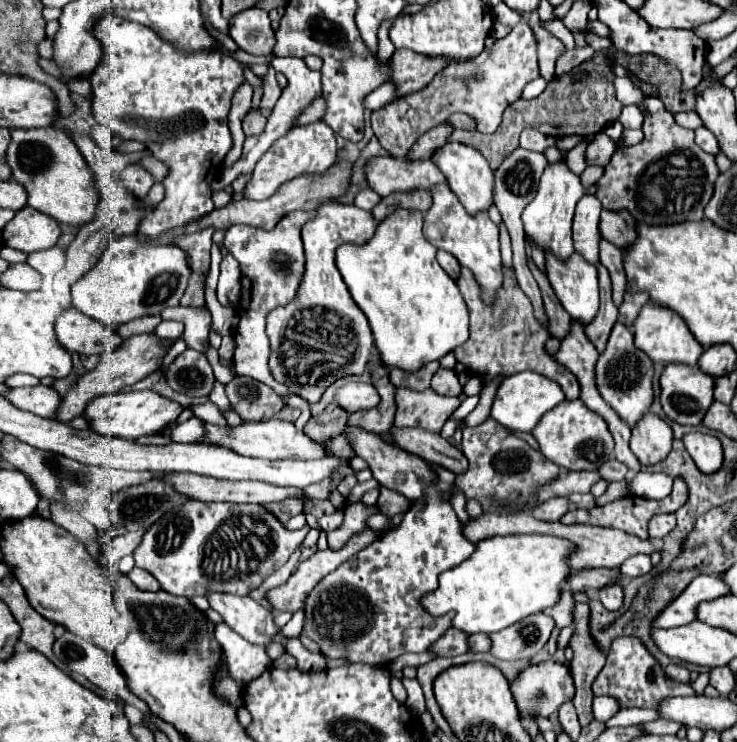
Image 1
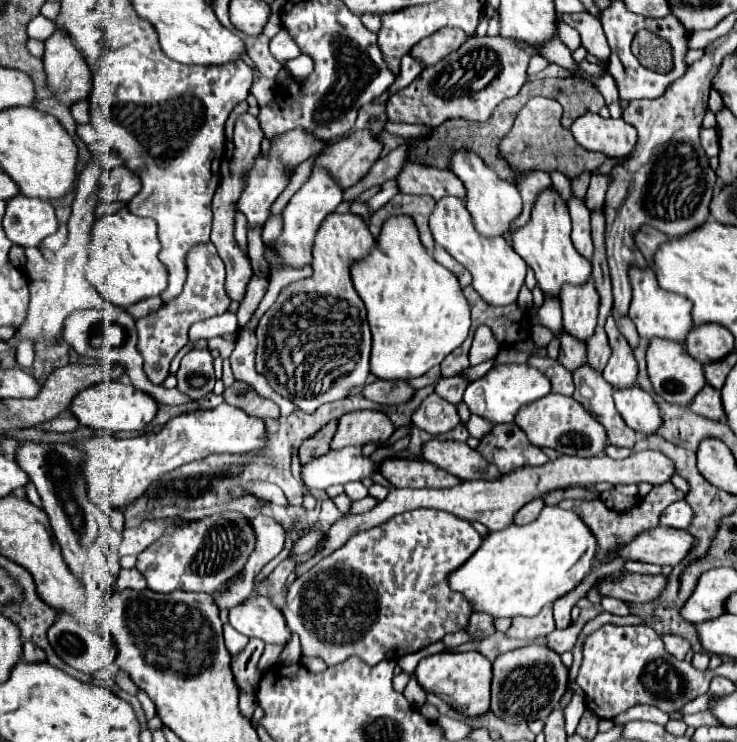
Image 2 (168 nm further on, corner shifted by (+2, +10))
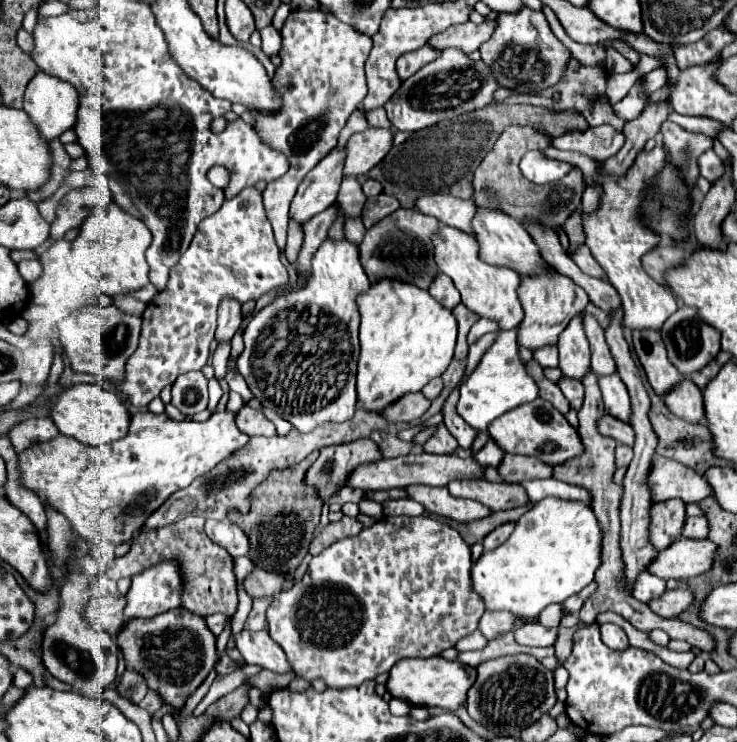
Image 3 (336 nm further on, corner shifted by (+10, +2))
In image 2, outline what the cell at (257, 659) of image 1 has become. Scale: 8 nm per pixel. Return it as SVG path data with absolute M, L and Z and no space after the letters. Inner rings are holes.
M224 624L224 640L226 640L226 648L232 656L236 656L248 644L248 638L244 634L236 632L230 624Z

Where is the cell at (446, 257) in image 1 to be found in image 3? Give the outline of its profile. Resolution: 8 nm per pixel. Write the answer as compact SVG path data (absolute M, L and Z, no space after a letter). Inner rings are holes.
M442 272L436 276L436 280L430 284L428 290L440 304L444 304L446 308L454 308L456 304L460 304L460 292L456 292L456 286L452 284L452 280L448 280L448 276L444 276Z

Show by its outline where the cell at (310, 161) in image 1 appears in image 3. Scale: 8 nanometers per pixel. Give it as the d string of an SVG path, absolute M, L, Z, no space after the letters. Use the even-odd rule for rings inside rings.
M254 186L244 188L238 196L226 200L222 208L208 216L204 222L200 222L198 232L190 244L190 248L180 256L178 264L170 270L170 282L168 286L156 294L156 298L148 304L144 316L142 316L142 334L140 334L140 346L130 356L126 364L126 378L124 382L116 384L118 390L128 394L130 402L134 406L146 406L152 398L160 394L160 390L168 384L174 384L174 380L182 372L200 370L208 362L210 354L210 342L216 332L216 308L218 302L224 296L232 296L238 302L258 300L260 294L282 286L288 282L288 272L280 260L272 226L268 224L264 204L262 204L262 192Z

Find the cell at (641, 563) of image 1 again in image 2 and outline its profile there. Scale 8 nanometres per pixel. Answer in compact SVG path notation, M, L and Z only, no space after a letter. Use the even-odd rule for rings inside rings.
M628 560L624 568L626 568L628 572L634 572L634 574L660 574L660 572L662 572L662 566L644 564L644 562L632 562L632 560Z

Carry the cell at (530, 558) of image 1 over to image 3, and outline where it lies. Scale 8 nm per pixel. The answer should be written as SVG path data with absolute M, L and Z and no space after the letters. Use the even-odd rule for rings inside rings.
M544 498L528 510L518 522L512 536L496 550L486 550L472 568L472 590L484 600L486 610L506 610L514 616L534 618L548 604L562 604L572 594L580 592L594 580L600 564L602 532L594 512L582 502L566 502L558 498Z

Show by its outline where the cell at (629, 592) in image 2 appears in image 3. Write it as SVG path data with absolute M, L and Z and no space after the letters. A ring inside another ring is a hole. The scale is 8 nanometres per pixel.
M666 590L660 600L652 600L650 610L662 618L674 618L682 610L686 610L692 602L692 594L688 590Z

